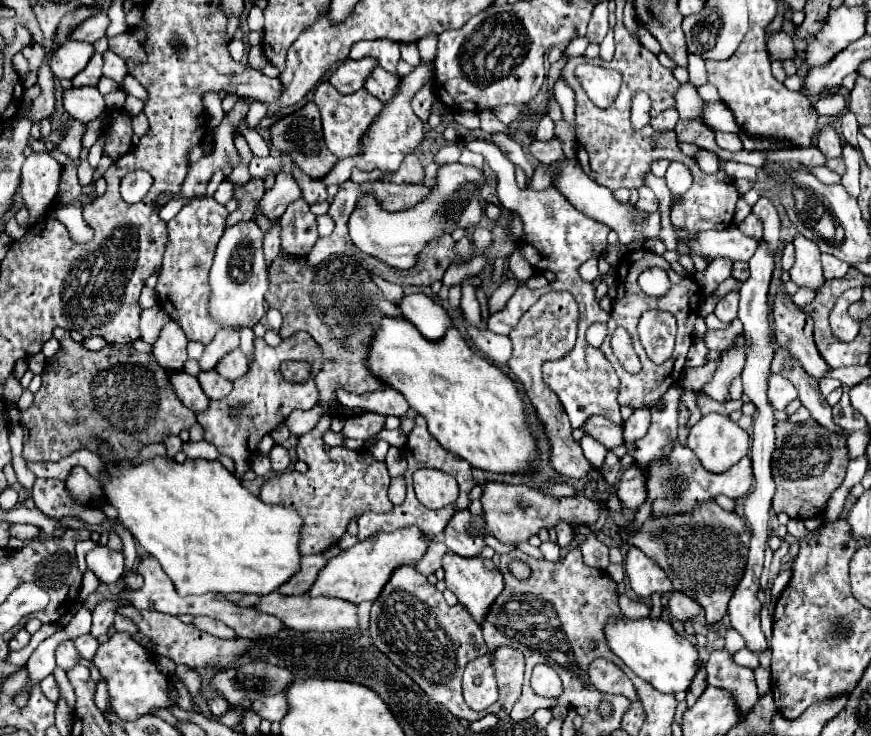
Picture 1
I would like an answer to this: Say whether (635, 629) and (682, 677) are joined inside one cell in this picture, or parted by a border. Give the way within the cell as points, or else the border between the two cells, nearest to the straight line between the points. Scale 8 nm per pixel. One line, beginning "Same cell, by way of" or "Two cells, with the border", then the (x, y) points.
Same cell, by way of (672, 664)

